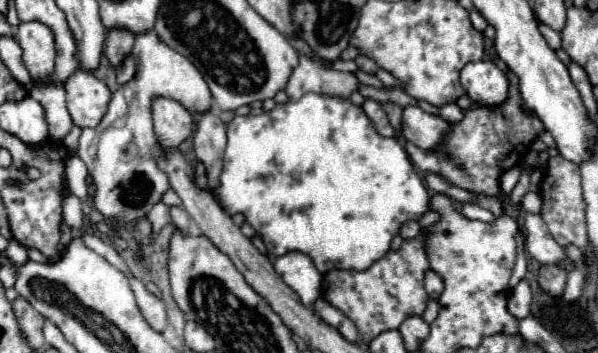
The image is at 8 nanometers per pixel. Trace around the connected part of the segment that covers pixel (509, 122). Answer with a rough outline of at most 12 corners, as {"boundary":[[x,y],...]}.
{"boundary":[[517,76],[507,100],[477,104],[433,150],[407,144],[417,170],[493,198],[501,174],[545,132],[523,110]]}

